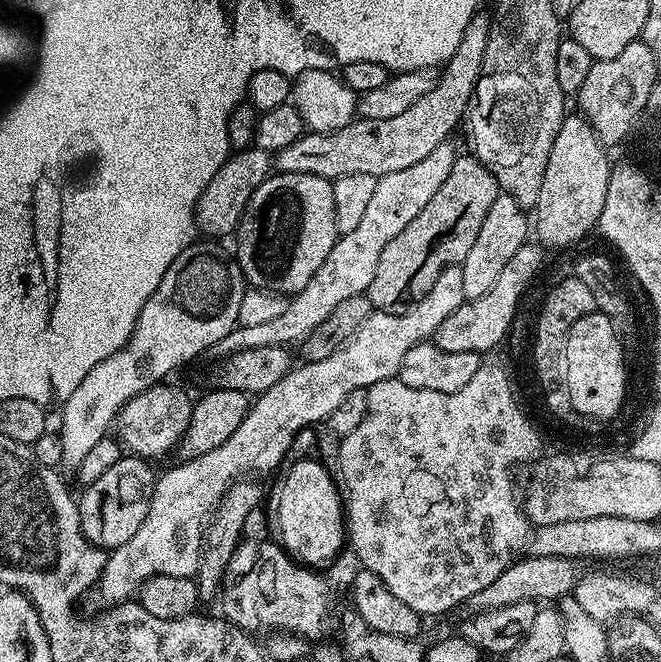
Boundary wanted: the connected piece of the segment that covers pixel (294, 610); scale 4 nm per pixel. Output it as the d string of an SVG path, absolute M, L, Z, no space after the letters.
M241 542L237 544L218 597L218 604L224 607L223 619L229 620L231 624L237 624L249 634L292 633L301 638L318 635L328 624L328 611L332 608L332 600L328 597L327 582L316 572L319 571L293 560L279 543Z

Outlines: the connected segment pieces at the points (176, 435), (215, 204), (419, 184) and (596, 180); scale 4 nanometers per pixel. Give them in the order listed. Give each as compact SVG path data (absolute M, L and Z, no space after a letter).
M161 382L150 386L142 394L130 398L130 402L120 407L114 428L115 431L120 431L119 439L129 453L156 462L159 456L166 455L171 448L173 451L184 436L186 426L190 426L194 400L193 397L188 397L186 389L172 383Z
M255 146L229 155L228 161L220 167L218 174L210 178L206 190L200 195L200 201L196 204L196 222L199 231L203 235L205 232L208 235L205 237L208 238L231 237L240 226L240 219L254 190L258 190L260 183L268 179L273 164L273 157Z
M448 142L439 144L437 148L430 150L430 154L426 154L426 158L422 158L422 162L409 166L406 170L394 170L394 174L379 177L358 226L337 239L330 254L326 254L326 262L318 266L318 274L314 274L314 278L306 282L304 289L289 299L284 313L279 318L274 318L274 322L233 328L230 335L216 343L215 355L227 358L238 350L250 350L267 344L295 345L305 340L314 326L322 326L322 322L326 322L326 318L330 318L330 314L334 314L334 309L341 302L346 302L346 298L365 295L370 282L374 282L378 258L382 258L386 242L398 238L398 234L402 234L402 230L406 230L406 226L410 226L410 222L418 218L422 206L426 206L426 202L430 202L430 198L438 194L438 186L446 182L450 166L454 166L458 155L457 149L452 149L450 145Z
M583 114L575 115L565 115L558 138L554 138L554 147L550 149L550 158L546 162L546 174L542 177L542 190L538 190L538 202L534 209L535 239L548 250L567 250L571 244L578 243L587 229L600 223L600 215L606 206L606 190L610 186L613 165L608 164L605 145L596 137L590 122Z

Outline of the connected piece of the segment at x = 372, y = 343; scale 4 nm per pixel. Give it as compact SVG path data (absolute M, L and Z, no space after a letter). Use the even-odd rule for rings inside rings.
M460 265L446 266L446 270L438 274L430 291L409 306L405 312L372 311L366 322L362 322L356 333L338 350L334 350L330 358L322 358L322 362L304 362L293 367L292 371L286 374L286 378L282 378L282 382L270 386L270 390L255 397L251 401L246 418L242 418L242 426L238 426L238 430L234 430L234 434L230 434L230 438L226 438L226 442L218 446L218 450L210 450L210 454L202 454L193 460L180 460L173 468L159 473L156 476L156 485L152 488L150 506L146 510L142 526L138 526L138 531L135 532L134 538L130 538L130 542L108 552L108 561L98 581L100 596L105 600L105 605L131 601L150 576L174 574L195 577L200 565L200 549L204 543L205 527L228 487L241 478L256 474L252 472L277 471L294 434L298 434L300 428L319 425L319 420L320 423L327 421L328 417L334 414L334 410L338 410L338 406L346 402L346 394L366 390L374 386L374 382L399 377L402 358L406 358L408 351L414 350L414 346L431 341L438 326L442 326L444 319L449 314L454 314L454 310L458 310L458 306L462 306L464 302Z

